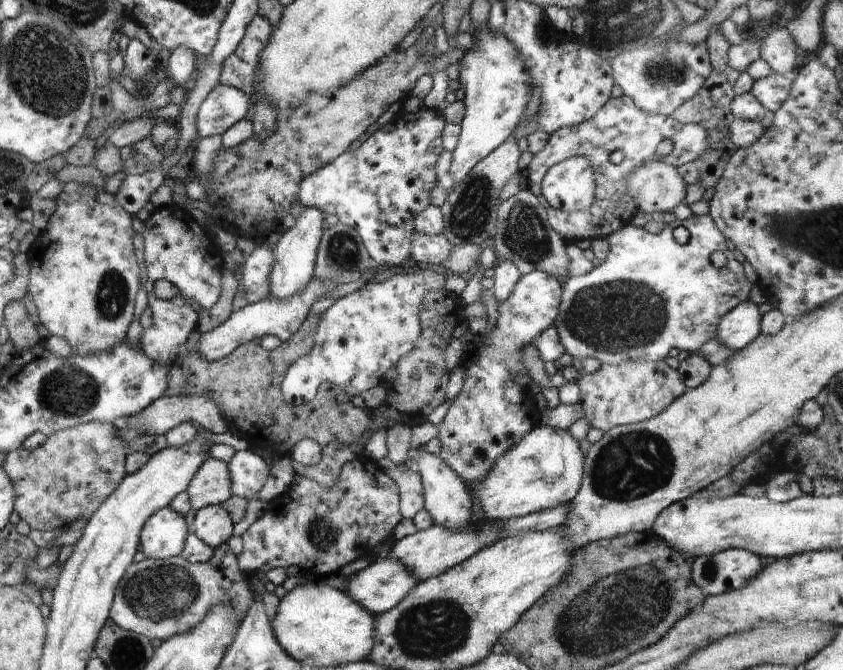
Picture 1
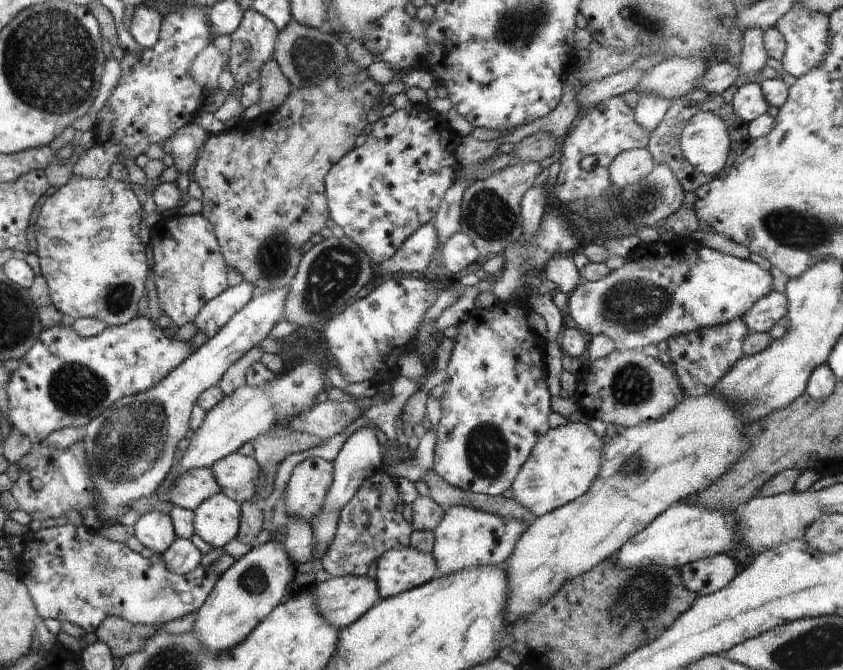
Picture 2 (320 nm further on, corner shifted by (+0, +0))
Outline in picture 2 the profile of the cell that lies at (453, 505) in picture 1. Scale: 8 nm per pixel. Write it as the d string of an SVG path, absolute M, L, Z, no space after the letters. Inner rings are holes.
M452 506L443 510L443 521L433 532L436 541L432 554L439 564L439 575L447 576L474 566L505 563L527 532L527 524L516 518L502 518L498 514L475 510L474 507Z

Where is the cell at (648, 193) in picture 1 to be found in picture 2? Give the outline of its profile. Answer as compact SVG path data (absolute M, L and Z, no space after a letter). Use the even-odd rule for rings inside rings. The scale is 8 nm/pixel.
M647 148L631 149L618 154L608 171L610 181L622 190L624 186L641 182L654 170L654 160Z

